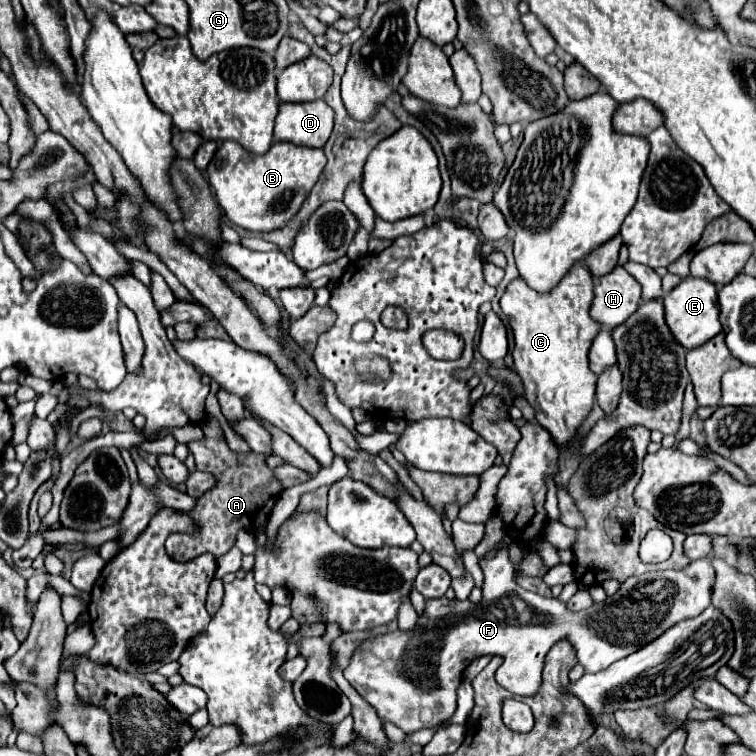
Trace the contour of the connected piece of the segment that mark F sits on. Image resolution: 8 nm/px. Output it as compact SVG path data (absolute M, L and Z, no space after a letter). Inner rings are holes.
M507 549L499 551L497 557L479 561L485 573L485 595L479 603L471 601L449 601L447 597L425 601L425 611L419 615L415 629L401 631L395 629L391 633L383 633L377 637L365 639L359 649L353 651L347 669L343 669L345 679L355 687L359 695L363 695L379 713L381 719L395 723L405 733L419 731L423 727L433 727L445 719L449 719L457 709L457 689L463 681L463 673L467 665L471 665L477 657L483 655L501 655L504 661L495 673L495 679L503 688L520 696L531 697L539 691L543 677L543 663L547 651L559 641L569 639L577 651L577 659L587 673L597 673L611 663L619 661L651 643L663 631L667 631L677 621L695 617L711 605L711 585L715 585L715 569L711 565L711 557L703 557L691 561L687 569L681 571L651 571L639 577L629 577L615 597L607 597L605 603L591 605L585 611L571 613L565 603L555 597L541 597L537 593L525 591L513 579L511 561Z

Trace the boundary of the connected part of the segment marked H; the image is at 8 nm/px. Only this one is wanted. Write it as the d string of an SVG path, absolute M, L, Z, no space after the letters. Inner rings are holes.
M615 267L595 281L591 317L603 327L615 329L637 311L639 299L639 283L623 267Z

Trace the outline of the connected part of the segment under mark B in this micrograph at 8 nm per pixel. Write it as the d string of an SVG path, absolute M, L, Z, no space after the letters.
M223 141L219 149L215 151L211 163L207 165L207 175L209 183L215 189L217 203L225 211L227 219L247 231L275 231L281 229L289 219L295 217L299 211L301 203L307 199L311 187L317 183L327 159L321 149L311 149L311 147L299 147L295 143L273 143L271 149L265 155L253 155L249 151L243 151L241 145L235 141Z

